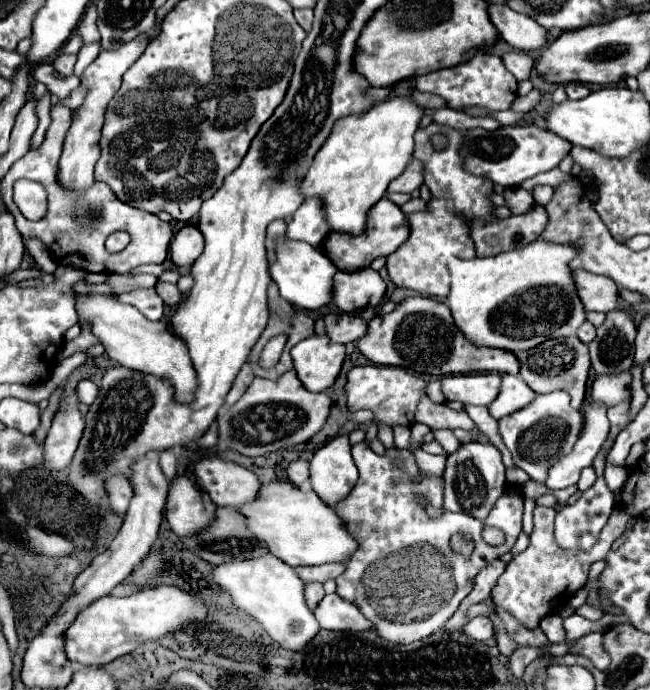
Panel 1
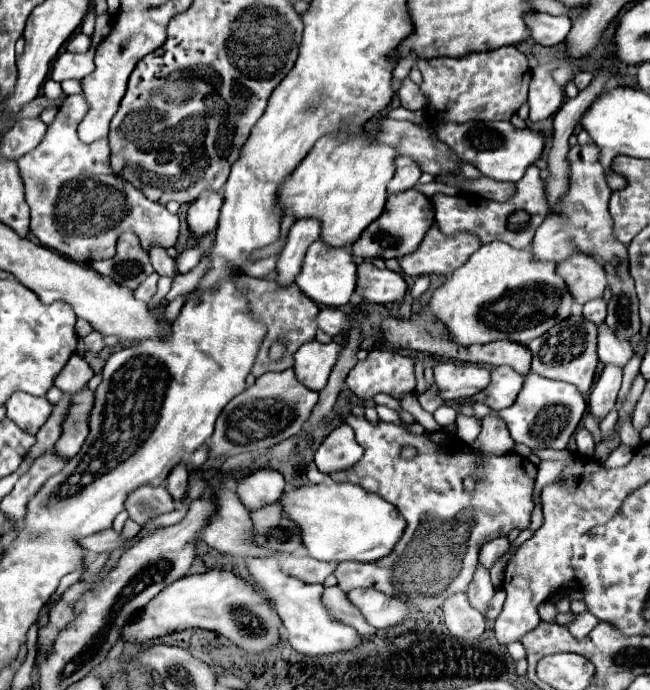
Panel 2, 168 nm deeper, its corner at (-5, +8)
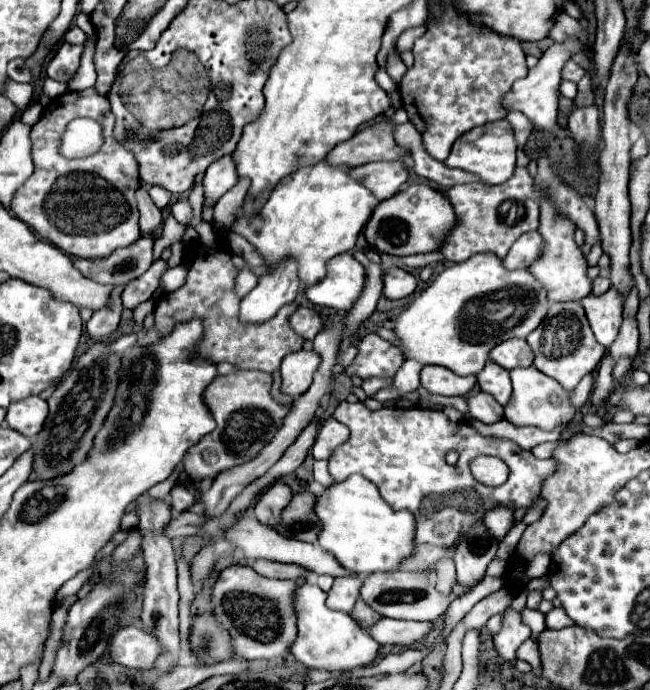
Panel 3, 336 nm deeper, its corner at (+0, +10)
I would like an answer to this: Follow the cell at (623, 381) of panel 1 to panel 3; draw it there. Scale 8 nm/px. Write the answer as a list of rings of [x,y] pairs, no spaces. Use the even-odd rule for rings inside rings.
[[[609,288],[603,296],[585,296],[581,300],[585,312],[587,312],[587,320],[591,324],[591,330],[597,338],[597,342],[605,348],[611,346],[611,342],[615,342],[617,334],[619,334],[619,326],[623,322],[621,312],[623,312],[623,304],[621,298],[617,294],[615,288]]]

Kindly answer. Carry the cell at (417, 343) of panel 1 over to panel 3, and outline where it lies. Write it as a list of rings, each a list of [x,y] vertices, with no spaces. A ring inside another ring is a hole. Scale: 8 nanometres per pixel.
[[[505,340],[499,346],[495,346],[489,354],[489,360],[503,366],[505,370],[513,368],[525,368],[533,364],[533,352],[525,340]]]

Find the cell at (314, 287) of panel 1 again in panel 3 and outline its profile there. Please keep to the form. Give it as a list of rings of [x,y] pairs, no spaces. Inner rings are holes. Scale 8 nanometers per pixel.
[[[343,252],[327,262],[327,274],[313,286],[305,288],[305,296],[315,306],[349,310],[363,290],[365,270],[351,252]]]

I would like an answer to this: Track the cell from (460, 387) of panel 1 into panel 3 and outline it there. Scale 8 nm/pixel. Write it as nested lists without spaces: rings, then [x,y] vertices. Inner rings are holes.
[[[423,366],[421,386],[431,394],[463,396],[477,384],[477,376],[457,376],[441,366]]]

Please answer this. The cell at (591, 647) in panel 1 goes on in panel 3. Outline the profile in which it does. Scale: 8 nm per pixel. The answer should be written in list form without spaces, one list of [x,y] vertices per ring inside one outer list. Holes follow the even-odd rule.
[[[553,608],[547,614],[547,628],[567,628],[567,626],[575,626],[575,622],[571,622],[571,618],[567,618],[563,608]]]

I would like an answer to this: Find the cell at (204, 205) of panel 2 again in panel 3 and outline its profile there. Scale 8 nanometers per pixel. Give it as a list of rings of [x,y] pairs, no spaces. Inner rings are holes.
[[[231,154],[225,158],[215,160],[203,176],[203,196],[205,196],[205,206],[213,206],[227,190],[231,190],[237,184],[237,172]]]

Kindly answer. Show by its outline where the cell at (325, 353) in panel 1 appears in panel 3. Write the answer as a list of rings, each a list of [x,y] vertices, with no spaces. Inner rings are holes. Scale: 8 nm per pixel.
[[[299,350],[295,354],[289,354],[281,362],[281,372],[283,372],[283,394],[289,394],[293,398],[301,396],[303,392],[309,390],[315,370],[319,368],[319,354],[315,350]]]

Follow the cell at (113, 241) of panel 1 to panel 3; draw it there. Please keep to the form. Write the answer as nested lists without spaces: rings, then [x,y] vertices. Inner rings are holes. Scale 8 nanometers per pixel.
[[[139,238],[131,246],[115,250],[101,260],[75,260],[81,274],[89,272],[89,278],[99,284],[127,284],[139,278],[153,264],[153,238]]]

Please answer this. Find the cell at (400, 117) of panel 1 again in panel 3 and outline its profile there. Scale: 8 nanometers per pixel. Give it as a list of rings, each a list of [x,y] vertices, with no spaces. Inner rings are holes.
[[[323,160],[311,166],[299,166],[295,174],[289,174],[281,186],[275,186],[259,218],[247,218],[247,222],[235,222],[233,232],[245,236],[265,258],[265,264],[273,268],[283,258],[293,256],[299,262],[301,288],[319,282],[325,276],[325,264],[329,258],[349,252],[367,220],[373,214],[373,194],[353,174],[351,166],[333,166]]]

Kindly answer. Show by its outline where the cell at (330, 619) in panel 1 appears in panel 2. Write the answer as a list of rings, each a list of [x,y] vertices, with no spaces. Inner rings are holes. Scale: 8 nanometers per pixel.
[[[374,588],[352,590],[348,592],[348,598],[352,600],[352,604],[360,608],[364,618],[374,628],[388,628],[388,626],[400,624],[410,614],[410,606],[406,602],[392,598],[384,592],[378,592]],[[392,600],[394,600],[394,608],[392,608]]]

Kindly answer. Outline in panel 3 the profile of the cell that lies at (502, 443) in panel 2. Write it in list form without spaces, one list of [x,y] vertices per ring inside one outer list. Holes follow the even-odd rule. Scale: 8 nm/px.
[[[479,392],[477,396],[469,398],[467,404],[469,404],[469,414],[475,420],[481,420],[483,424],[495,424],[503,420],[503,406],[499,406],[499,402],[495,402],[495,398],[491,398],[489,394]]]

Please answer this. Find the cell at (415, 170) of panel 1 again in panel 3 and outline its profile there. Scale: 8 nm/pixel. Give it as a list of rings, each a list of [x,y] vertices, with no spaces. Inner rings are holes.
[[[401,160],[369,162],[365,166],[357,166],[353,174],[373,192],[379,202],[395,196],[395,192],[399,192],[401,186],[409,180],[409,170]]]

